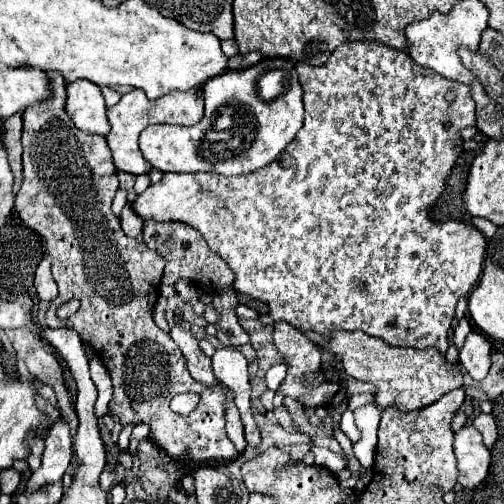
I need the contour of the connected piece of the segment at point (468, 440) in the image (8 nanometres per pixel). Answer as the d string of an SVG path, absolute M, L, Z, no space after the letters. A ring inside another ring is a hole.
M465 424L455 434L453 450L459 468L457 482L463 488L473 488L481 484L489 472L489 462L491 462L491 452L485 448L481 434L471 424Z

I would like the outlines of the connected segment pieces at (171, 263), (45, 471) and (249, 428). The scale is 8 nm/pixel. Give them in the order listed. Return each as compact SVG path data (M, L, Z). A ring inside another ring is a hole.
M145 222L143 242L151 250L159 252L159 256L165 258L167 264L165 264L163 278L161 278L161 284L165 286L173 286L179 278L195 282L201 288L207 286L211 294L215 294L221 288L233 286L233 280L235 280L233 270L225 264L225 260L221 260L221 256L215 256L215 252L207 246L205 238L195 228L183 222Z
M59 416L45 434L45 452L39 470L35 470L27 480L27 490L39 490L45 484L63 478L73 454L73 438L69 432L67 418Z
M217 348L211 356L213 372L219 382L227 384L235 394L235 404L241 412L241 420L245 426L245 438L249 446L259 446L261 436L259 428L251 414L251 384L247 376L247 360L245 356L235 348Z

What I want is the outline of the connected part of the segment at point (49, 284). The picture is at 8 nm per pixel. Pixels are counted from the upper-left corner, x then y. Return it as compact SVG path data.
M45 254L45 258L41 260L41 264L37 266L35 272L35 288L37 288L37 296L41 302L51 302L57 298L57 284L51 278L51 258Z

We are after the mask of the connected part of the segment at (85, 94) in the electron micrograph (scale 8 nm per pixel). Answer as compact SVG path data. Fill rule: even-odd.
M75 80L73 84L67 84L65 110L83 132L105 136L110 131L103 94L99 86L89 80Z

